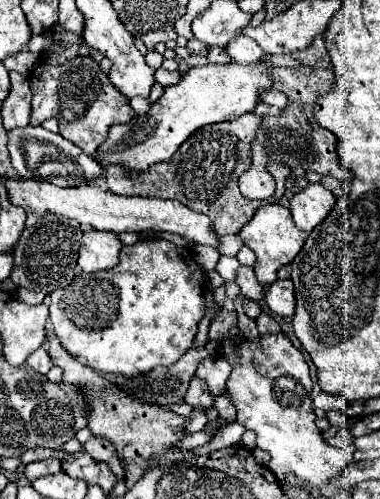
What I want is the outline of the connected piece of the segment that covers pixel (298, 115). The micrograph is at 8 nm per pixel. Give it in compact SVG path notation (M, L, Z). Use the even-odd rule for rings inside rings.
M278 68L272 70L274 88L284 92L290 104L282 110L280 118L264 116L256 140L252 142L252 164L266 166L266 162L282 162L286 166L302 166L306 172L318 172L322 176L334 176L338 180L348 180L348 172L338 162L338 140L336 136L314 122L314 102L318 96L328 94L334 84L332 68Z

